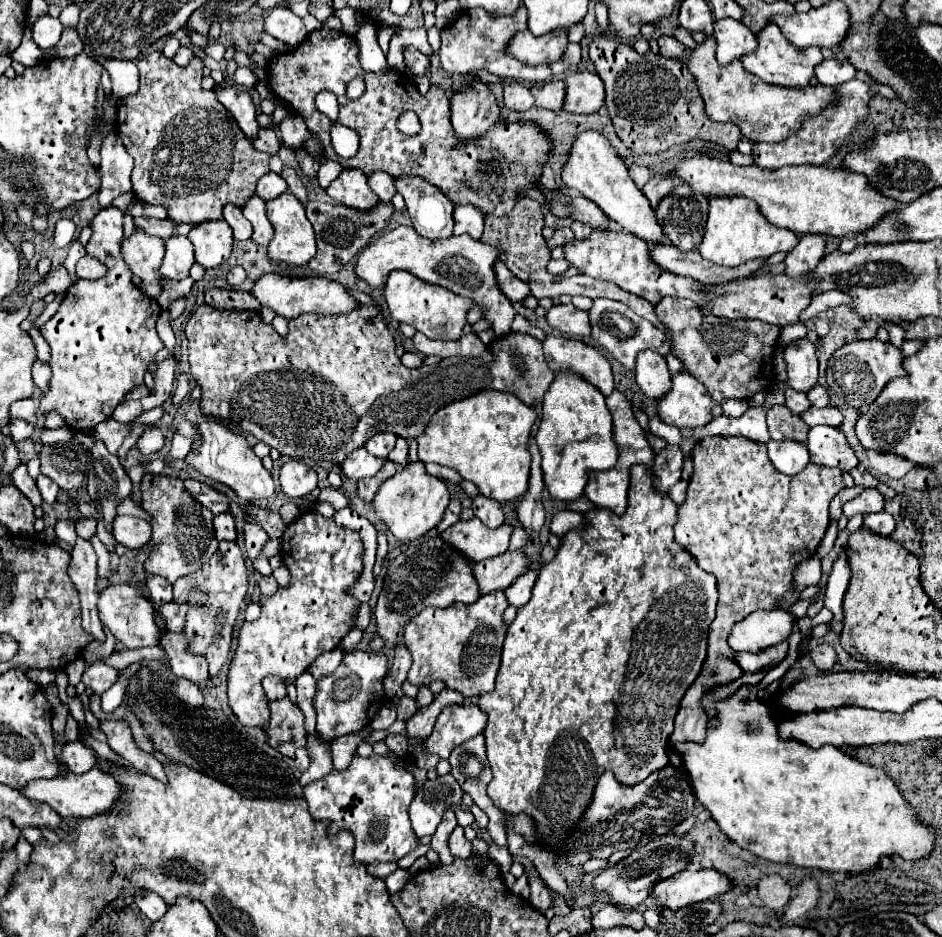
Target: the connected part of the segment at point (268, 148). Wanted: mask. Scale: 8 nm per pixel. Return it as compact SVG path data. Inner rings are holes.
M261 128L259 136L253 142L253 148L259 150L259 152L275 156L279 152L279 140L277 140L277 136L275 136L275 132L271 128Z

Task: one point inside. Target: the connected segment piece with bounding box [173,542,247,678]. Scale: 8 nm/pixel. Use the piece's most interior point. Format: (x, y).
(224, 582)

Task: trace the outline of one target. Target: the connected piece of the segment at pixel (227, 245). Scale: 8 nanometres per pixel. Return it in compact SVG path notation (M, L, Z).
M225 220L195 224L187 238L195 246L195 262L205 268L217 268L231 254L233 232Z

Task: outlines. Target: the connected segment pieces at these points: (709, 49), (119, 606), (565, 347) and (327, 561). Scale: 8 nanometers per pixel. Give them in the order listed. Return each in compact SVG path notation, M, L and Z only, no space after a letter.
M705 36L703 44L697 44L689 58L685 60L689 72L697 80L697 90L705 102L707 116L713 122L733 122L739 126L743 138L751 142L779 142L797 132L805 118L819 114L827 104L835 100L835 88L827 86L805 86L805 88L779 88L775 84L767 84L757 76L751 76L741 60L733 60L727 66L719 66L715 60L715 40L713 36Z
M111 584L99 594L99 618L111 630L111 634L129 650L157 646L161 630L155 624L153 602L141 596L141 592L131 584Z
M547 334L543 340L543 352L553 372L571 370L583 376L593 386L597 386L601 394L609 396L613 392L611 364L599 350L579 340L567 340L561 336Z
M303 512L285 528L285 534L281 538L281 560L291 574L289 586L277 590L273 596L259 596L261 616L255 622L245 622L241 626L237 638L239 644L229 666L229 706L245 726L267 728L269 712L261 680L269 674L275 674L279 678L297 678L299 674L303 674L319 654L339 646L341 638L353 628L355 614L359 610L359 602L347 594L347 588L357 582L363 570L363 542L355 530L341 528L333 518L325 518L317 512Z

